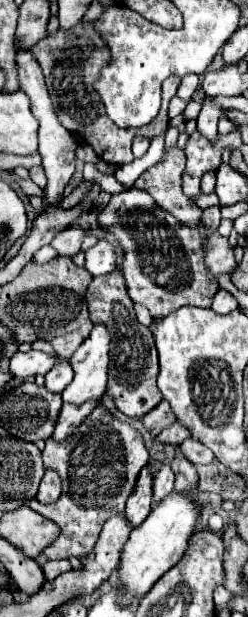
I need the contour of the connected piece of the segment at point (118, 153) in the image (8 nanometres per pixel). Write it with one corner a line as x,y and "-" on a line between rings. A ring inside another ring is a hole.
80,23
72,31
58,31
56,35
44,37
36,47
32,47
32,57
36,57
38,65
44,71
46,77
46,87
50,91
50,99
54,103
56,115
60,123
74,135
80,137
80,141
88,143
102,161
112,163
112,165
124,165
134,159
132,155
132,139
134,135
146,135
146,137
156,137
158,133
166,131
168,127
168,103
176,95
176,89
180,85
180,79
174,77
170,87
162,87
162,117
154,119
150,125
140,127
140,129
120,129
116,127
108,115
102,109
100,97
92,91
92,81
98,79
98,73
104,65
110,61
110,51
106,49
102,37
94,31
92,23

